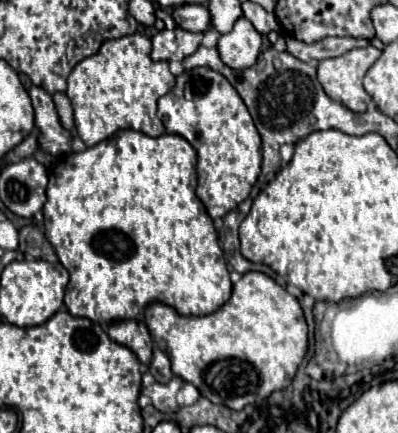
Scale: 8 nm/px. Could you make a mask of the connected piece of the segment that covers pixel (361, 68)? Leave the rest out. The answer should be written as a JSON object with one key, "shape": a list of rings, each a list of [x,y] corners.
{"shape":[[[368,46],[348,50],[346,54],[336,58],[320,60],[318,82],[332,100],[344,104],[352,112],[364,112],[372,98],[364,90],[362,78],[368,72],[368,68],[378,60],[378,56],[380,50]]]}

